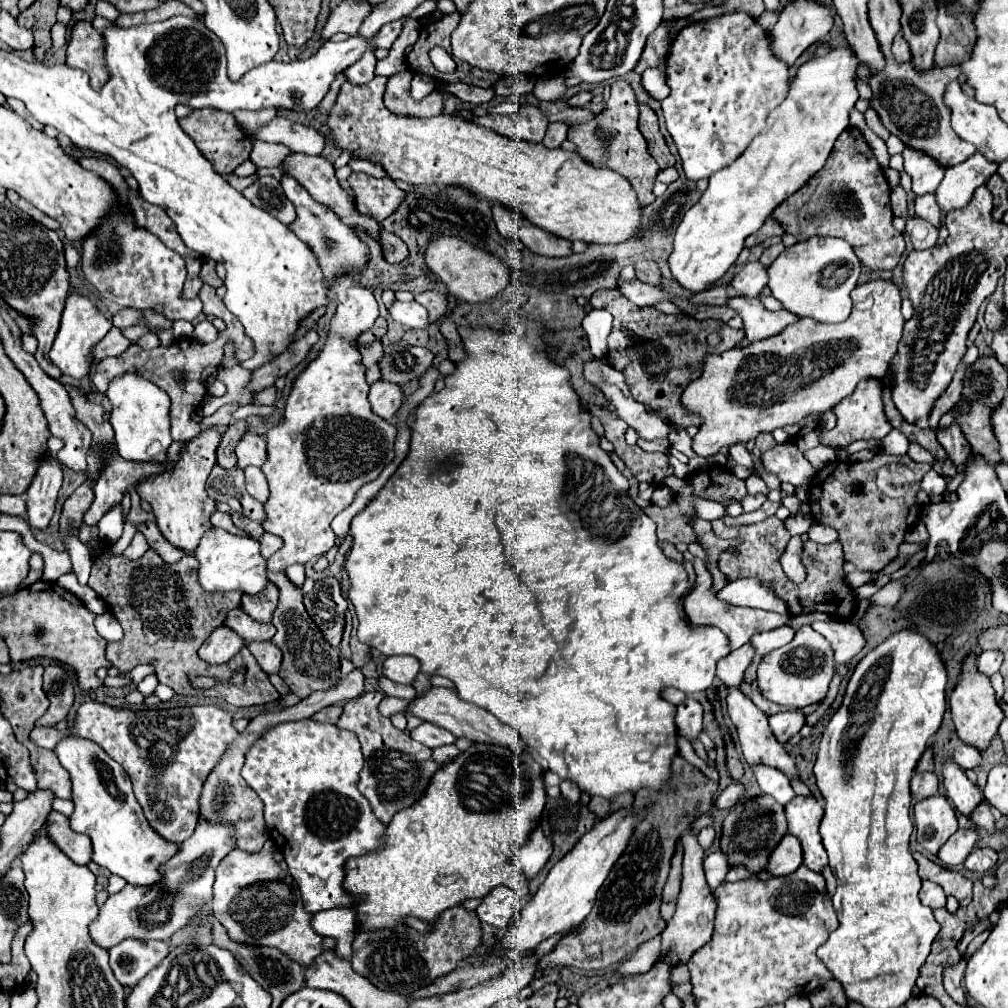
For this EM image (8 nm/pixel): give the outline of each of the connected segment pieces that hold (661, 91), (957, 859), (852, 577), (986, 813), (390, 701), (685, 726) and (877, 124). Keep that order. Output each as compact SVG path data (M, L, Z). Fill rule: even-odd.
M666 61L658 67L652 67L652 69L644 71L642 73L642 85L652 97L662 101L670 93L670 87L666 85Z
M960 827L938 851L940 861L946 867L956 867L960 863L964 863L964 859L970 855L970 851L976 847L976 843L980 841L980 833L978 829L964 829Z
M854 571L854 573L848 573L848 575L846 575L846 583L848 583L852 589L856 589L856 587L868 583L868 581L872 579L872 575L874 575L872 571Z
M984 801L972 811L970 821L972 821L974 825L978 825L978 827L984 827L984 829L990 831L990 833L996 829L996 827L994 827L994 817L992 817L992 813L990 813L990 807L988 807Z
M384 697L382 701L380 701L380 713L384 715L384 717L390 717L390 715L394 715L394 713L398 713L398 711L406 711L406 701L404 699L396 699L396 697Z
M688 697L676 709L678 709L678 713L676 713L678 735L690 743L698 741L698 737L702 733L702 705L696 699Z
M870 107L866 113L864 113L864 117L866 117L866 125L868 125L868 129L872 129L878 137L882 137L884 141L890 137L890 133L888 133L888 129L882 125L882 121L880 121L880 117L878 117L878 113Z

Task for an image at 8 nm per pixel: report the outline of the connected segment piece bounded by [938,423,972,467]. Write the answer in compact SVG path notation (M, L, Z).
M952 423L946 431L938 431L938 441L946 449L948 459L954 463L954 467L962 467L968 461L972 447L956 423Z

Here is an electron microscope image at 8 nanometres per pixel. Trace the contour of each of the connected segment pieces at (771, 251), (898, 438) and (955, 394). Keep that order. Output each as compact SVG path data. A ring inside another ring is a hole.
M776 243L776 245L768 247L768 249L764 249L764 253L760 257L760 263L768 267L768 263L772 263L776 259L776 255L780 255L780 251L784 251L784 245L782 243Z
M892 429L892 431L880 441L882 453L888 453L888 455L906 455L908 445L910 445L908 439L906 439L900 431L896 431L896 429Z
M960 365L954 379L950 381L948 389L944 391L944 395L940 395L940 399L934 403L932 413L930 413L930 429L938 427L938 421L942 415L946 415L958 401L960 401L960 393L962 393L962 377L964 377L964 367Z

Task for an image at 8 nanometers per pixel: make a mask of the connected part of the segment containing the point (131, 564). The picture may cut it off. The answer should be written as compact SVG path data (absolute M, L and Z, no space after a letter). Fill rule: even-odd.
M102 545L96 549L88 585L98 593L98 597L106 603L110 613L120 621L124 629L124 639L108 643L106 647L110 663L122 673L132 671L140 663L150 663L156 667L160 683L172 687L178 695L220 697L236 707L276 701L280 693L270 685L268 675L260 671L260 665L256 659L252 659L248 649L242 649L240 655L224 665L210 665L198 657L198 647L206 641L212 629L226 619L230 609L240 607L242 593L206 593L196 579L196 571L198 563L192 555L184 555L184 559L176 563L166 563L154 549L148 549L140 559L132 561L124 555L112 555L112 545ZM240 665L246 665L246 681L240 687L218 685L214 689L196 691L188 683L188 677L192 675L210 675L226 681L230 673Z

